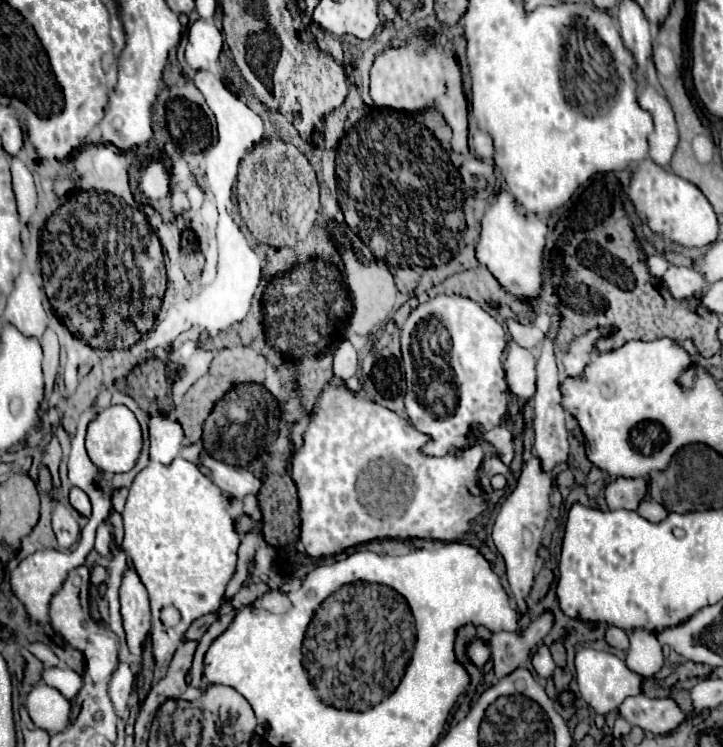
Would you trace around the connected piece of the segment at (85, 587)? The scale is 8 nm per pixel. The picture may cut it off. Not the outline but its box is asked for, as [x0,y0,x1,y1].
[50,565,104,649]

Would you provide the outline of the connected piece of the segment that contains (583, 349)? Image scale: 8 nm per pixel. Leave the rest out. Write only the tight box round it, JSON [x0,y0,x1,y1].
[562,329,612,375]

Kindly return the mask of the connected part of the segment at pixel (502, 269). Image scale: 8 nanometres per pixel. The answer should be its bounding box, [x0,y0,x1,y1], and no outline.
[476,191,549,299]

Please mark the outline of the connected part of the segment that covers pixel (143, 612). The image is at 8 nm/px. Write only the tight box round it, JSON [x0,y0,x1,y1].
[120,569,150,653]

